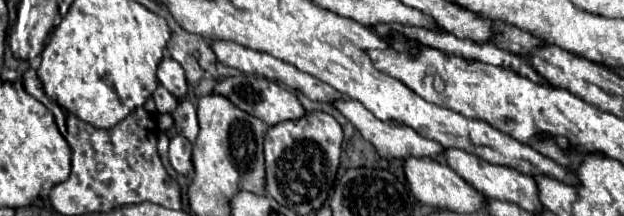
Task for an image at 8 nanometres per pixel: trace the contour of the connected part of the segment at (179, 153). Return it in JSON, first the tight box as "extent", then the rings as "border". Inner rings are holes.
{"extent":[169,136,193,174],"border":[[[175,136],[169,144],[169,162],[175,168],[177,174],[191,174],[193,162],[191,162],[191,142],[185,136]]]}

